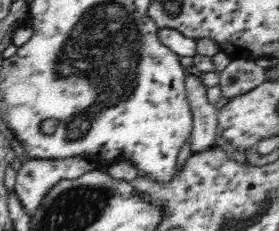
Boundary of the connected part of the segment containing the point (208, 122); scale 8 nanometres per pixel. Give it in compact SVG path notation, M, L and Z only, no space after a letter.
M186 75L186 92L193 114L192 130L190 135L190 152L204 154L215 146L217 133L218 111L213 104L206 100L206 85L202 85L199 78Z

